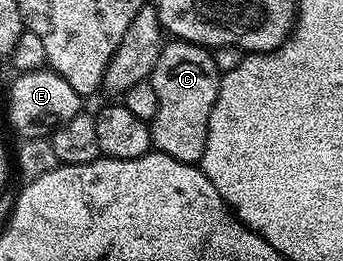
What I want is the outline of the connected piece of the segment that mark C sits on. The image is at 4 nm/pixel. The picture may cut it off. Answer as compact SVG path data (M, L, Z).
M183 41L165 42L150 76L158 97L158 113L154 113L150 121L155 150L183 163L199 164L206 149L210 113L218 97L220 77L215 57L209 48Z

